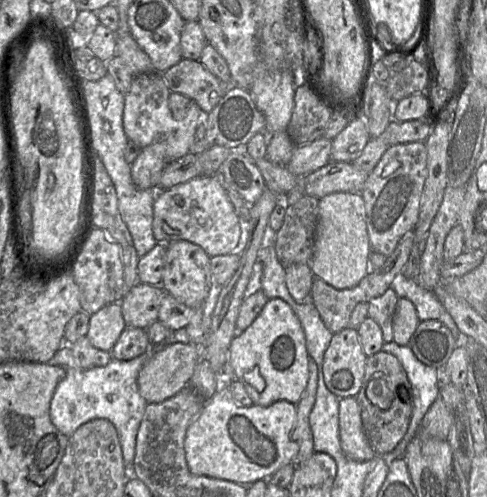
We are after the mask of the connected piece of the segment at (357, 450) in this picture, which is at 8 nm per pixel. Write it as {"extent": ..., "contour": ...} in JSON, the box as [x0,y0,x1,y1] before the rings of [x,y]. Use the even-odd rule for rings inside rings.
{"extent":[339,396,376,461],"contour":[[[356,396],[339,400],[339,435],[341,448],[349,459],[365,461],[376,455],[364,433]]]}

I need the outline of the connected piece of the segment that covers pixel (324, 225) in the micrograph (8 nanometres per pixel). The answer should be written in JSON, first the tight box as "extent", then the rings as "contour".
{"extent":[310,192,372,289],"contour":[[[334,192],[319,199],[310,268],[336,289],[355,287],[369,273],[369,254],[372,252],[366,224],[363,197],[358,192]]]}

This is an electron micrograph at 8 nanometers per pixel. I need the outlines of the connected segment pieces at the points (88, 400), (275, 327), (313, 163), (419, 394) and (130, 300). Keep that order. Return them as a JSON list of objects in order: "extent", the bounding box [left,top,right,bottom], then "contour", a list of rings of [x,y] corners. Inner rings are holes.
[{"extent":[49,328,190,475],"contour":[[[185,328],[171,332],[169,339],[151,345],[145,353],[131,360],[111,358],[106,366],[89,369],[64,367],[66,368],[66,376],[56,386],[50,403],[49,415],[52,424],[62,434],[70,437],[86,422],[94,419],[107,419],[117,431],[124,465],[128,469],[128,473],[133,475],[136,438],[147,405],[147,402],[139,393],[137,377],[145,362],[154,352],[175,341],[190,342]]]},{"extent":[227,298,309,406],"contour":[[[281,298],[269,299],[252,324],[232,339],[227,361],[233,369],[235,379],[243,384],[254,405],[269,406],[278,400],[296,404],[309,377],[308,352],[304,330],[290,305]]]},{"extent":[287,137,332,177],"contour":[[[326,137],[310,144],[296,145],[287,169],[298,177],[304,177],[331,161],[332,140]]]},{"extent":[381,342,441,460],"contour":[[[384,342],[381,351],[395,355],[404,367],[411,383],[414,402],[408,430],[395,449],[384,455],[387,460],[404,457],[407,444],[416,436],[424,415],[439,397],[441,370],[428,366],[417,359],[409,345],[400,346],[396,342]]]},{"extent":[119,282,163,329],"contour":[[[140,282],[134,285],[119,302],[126,326],[147,329],[158,320],[163,295],[160,285]]]}]

